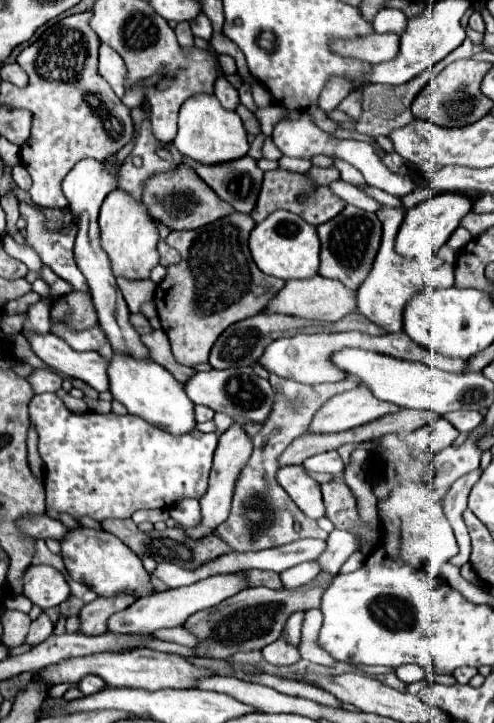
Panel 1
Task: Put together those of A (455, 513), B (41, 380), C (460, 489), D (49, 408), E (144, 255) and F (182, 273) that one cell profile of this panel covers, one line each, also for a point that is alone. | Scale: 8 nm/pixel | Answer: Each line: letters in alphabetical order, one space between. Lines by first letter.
A C
B
D
E
F

